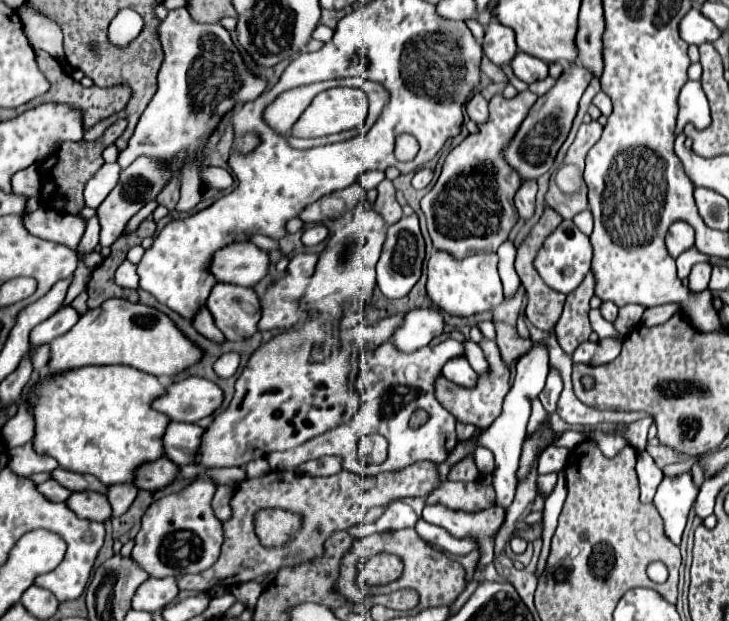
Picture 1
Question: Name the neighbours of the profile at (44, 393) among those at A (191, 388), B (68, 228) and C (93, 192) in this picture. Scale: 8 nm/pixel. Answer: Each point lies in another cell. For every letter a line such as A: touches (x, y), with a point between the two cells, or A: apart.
A: touches (158, 410)
B: apart
C: apart

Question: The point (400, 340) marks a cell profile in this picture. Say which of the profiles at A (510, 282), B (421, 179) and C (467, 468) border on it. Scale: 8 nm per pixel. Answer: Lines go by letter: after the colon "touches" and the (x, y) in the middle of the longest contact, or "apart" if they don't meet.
A: apart
B: apart
C: apart

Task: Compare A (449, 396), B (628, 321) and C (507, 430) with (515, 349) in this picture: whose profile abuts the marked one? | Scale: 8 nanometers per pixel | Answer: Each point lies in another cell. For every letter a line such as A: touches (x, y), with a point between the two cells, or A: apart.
A: touches (497, 346)
B: apart
C: touches (527, 351)

